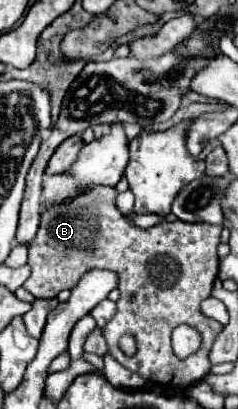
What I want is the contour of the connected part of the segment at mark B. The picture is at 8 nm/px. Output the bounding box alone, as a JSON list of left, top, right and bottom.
[22,189,222,389]

